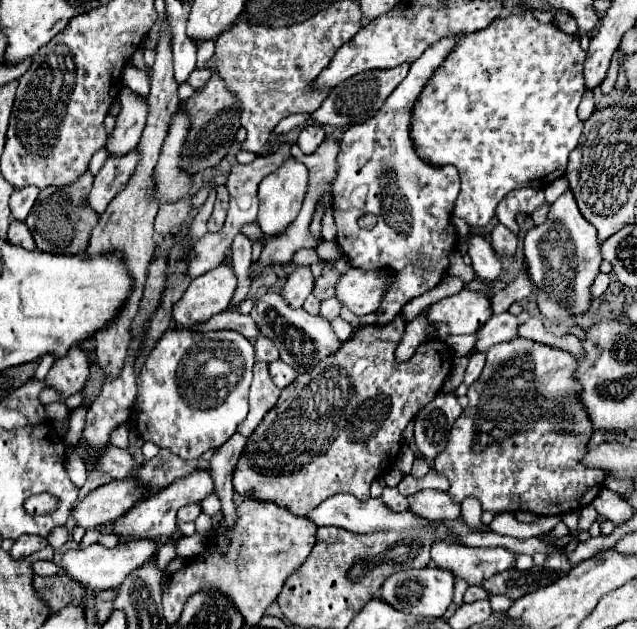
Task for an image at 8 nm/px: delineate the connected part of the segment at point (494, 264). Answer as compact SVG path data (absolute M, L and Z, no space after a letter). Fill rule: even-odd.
M480 235L470 237L468 255L472 259L472 267L474 267L476 275L482 281L496 281L498 275L502 273L502 263L500 263L498 255L494 255L492 245L484 237L480 237Z

